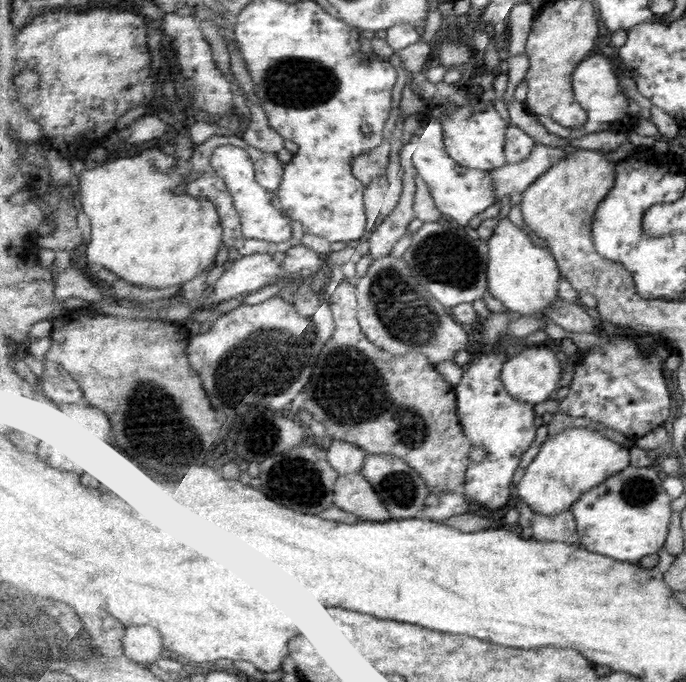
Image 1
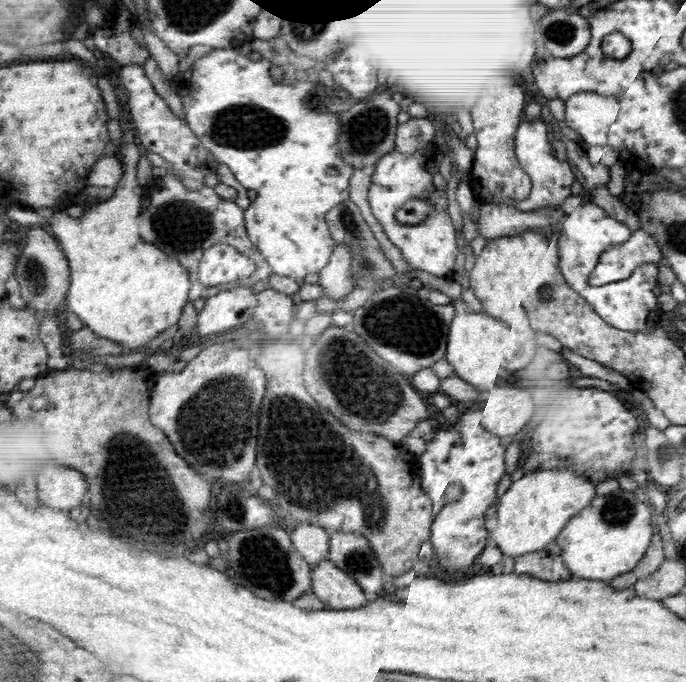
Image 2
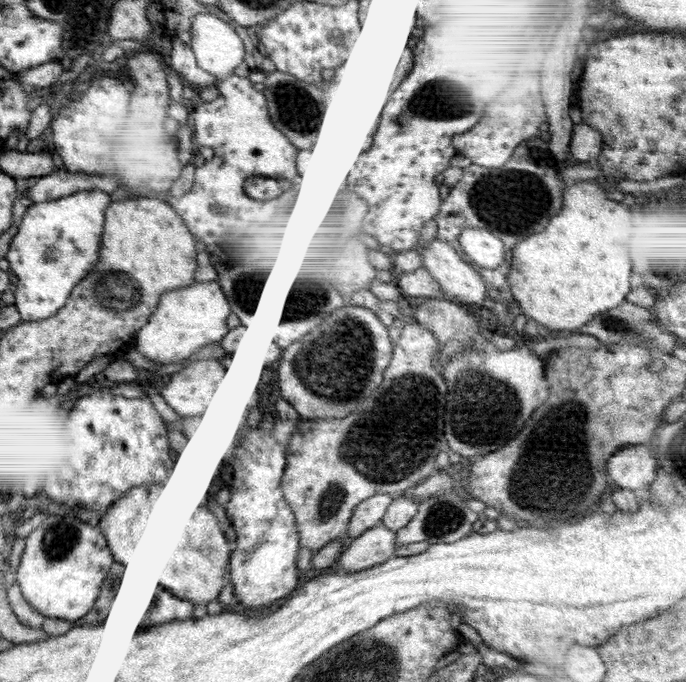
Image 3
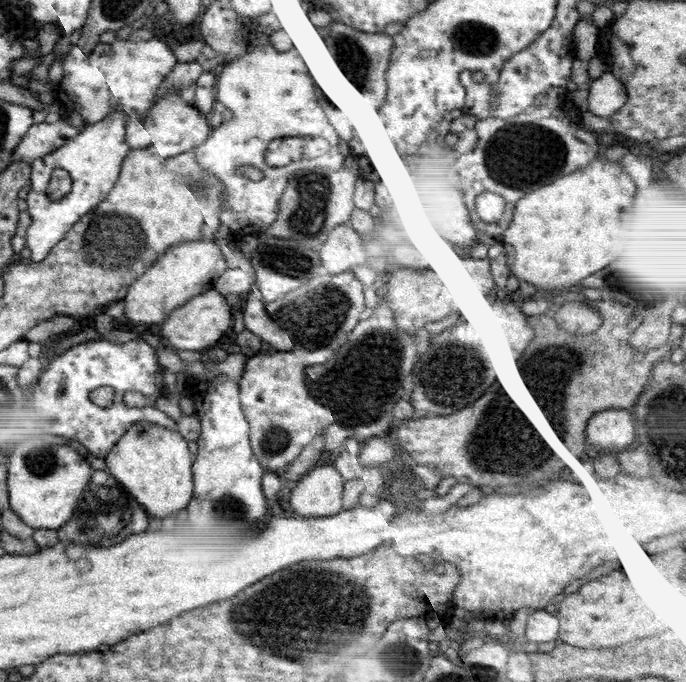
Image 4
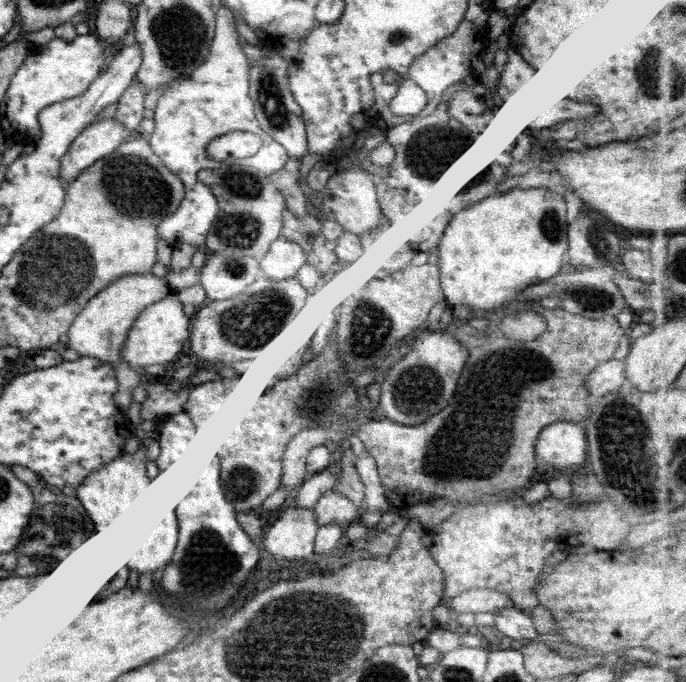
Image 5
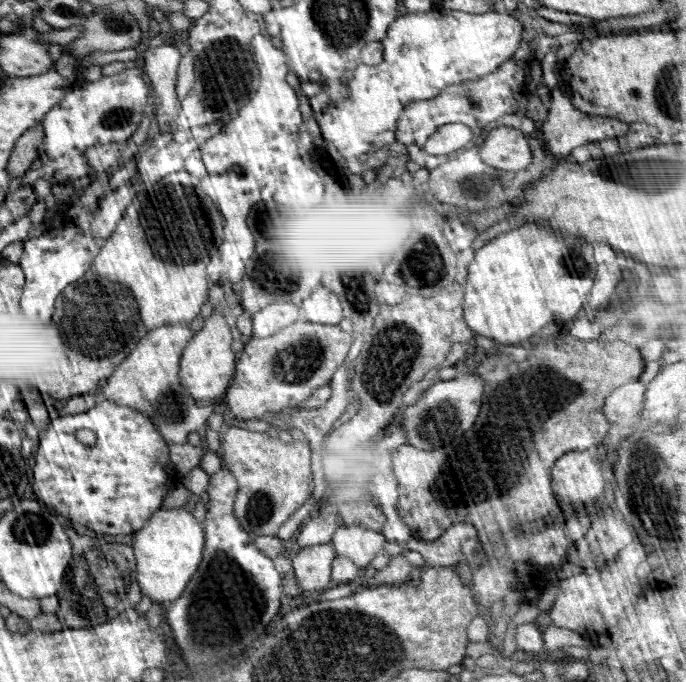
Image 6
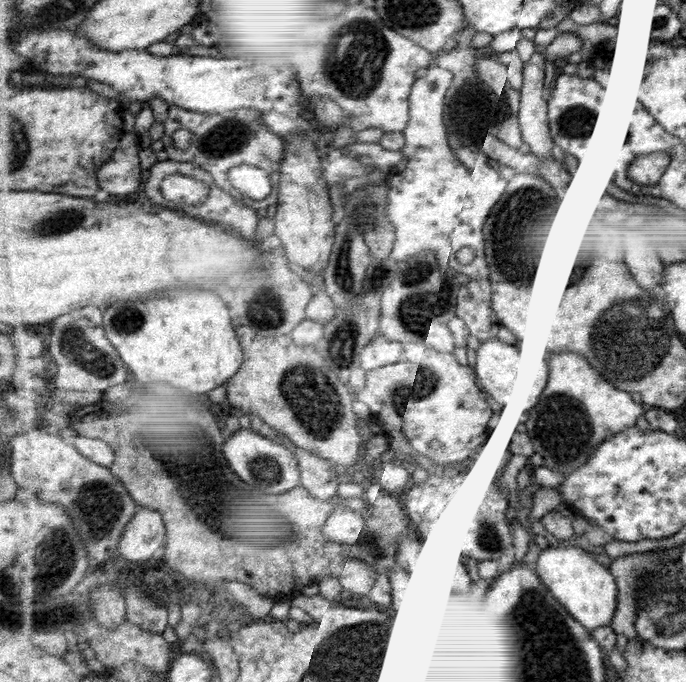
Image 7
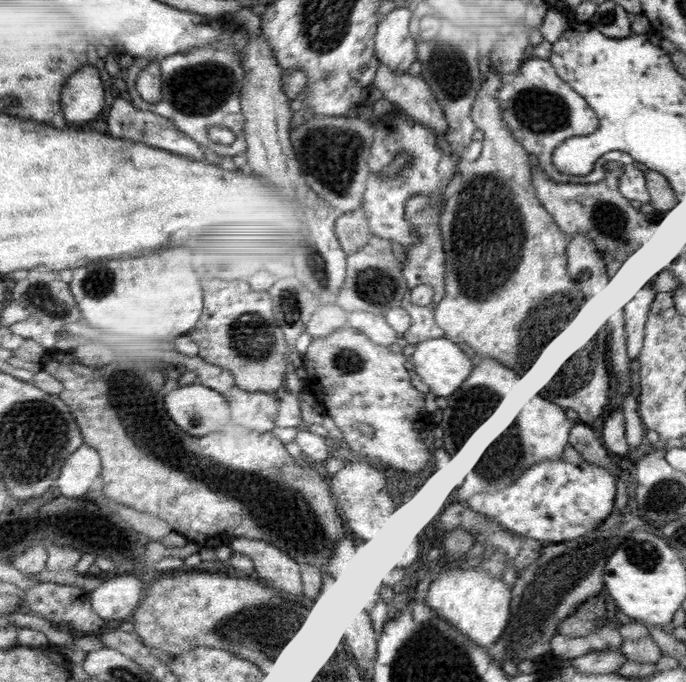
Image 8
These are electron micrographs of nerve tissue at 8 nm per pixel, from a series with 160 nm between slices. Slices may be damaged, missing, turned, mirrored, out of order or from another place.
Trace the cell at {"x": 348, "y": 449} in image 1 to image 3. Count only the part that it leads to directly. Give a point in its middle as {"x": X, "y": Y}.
{"x": 400, "y": 510}

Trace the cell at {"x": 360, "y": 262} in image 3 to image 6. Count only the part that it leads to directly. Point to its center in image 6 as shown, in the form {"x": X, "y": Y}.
{"x": 320, "y": 307}

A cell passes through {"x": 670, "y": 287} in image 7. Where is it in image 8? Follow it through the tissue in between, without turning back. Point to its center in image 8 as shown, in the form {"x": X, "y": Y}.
{"x": 638, "y": 307}

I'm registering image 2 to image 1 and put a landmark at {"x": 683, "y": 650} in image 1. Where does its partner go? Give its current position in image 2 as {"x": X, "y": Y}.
{"x": 656, "y": 661}

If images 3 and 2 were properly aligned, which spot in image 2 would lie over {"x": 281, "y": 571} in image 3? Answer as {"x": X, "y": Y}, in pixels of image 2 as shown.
{"x": 440, "y": 563}

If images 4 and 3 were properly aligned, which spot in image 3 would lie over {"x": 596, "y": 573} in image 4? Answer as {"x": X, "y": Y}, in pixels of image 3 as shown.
{"x": 641, "y": 616}

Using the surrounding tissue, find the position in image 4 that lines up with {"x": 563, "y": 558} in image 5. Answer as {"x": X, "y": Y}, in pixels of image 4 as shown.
{"x": 591, "y": 564}

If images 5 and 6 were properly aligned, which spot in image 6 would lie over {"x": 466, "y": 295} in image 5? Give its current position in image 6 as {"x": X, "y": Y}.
{"x": 491, "y": 319}

